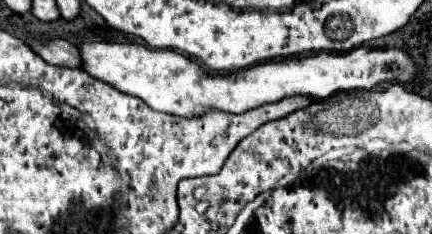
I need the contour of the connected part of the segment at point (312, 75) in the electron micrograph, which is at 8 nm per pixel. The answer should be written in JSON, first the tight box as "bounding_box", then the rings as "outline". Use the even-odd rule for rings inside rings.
{"bounding_box":[77,42,415,116],"outline":[[[85,42],[81,46],[77,46],[81,52],[81,62],[83,62],[83,70],[87,74],[91,74],[97,80],[103,80],[107,84],[111,84],[113,88],[137,96],[141,100],[145,100],[153,110],[159,112],[169,112],[175,116],[199,116],[201,112],[209,110],[209,108],[219,108],[225,112],[233,112],[233,114],[241,114],[245,110],[263,106],[267,102],[277,102],[285,96],[295,96],[295,94],[305,94],[311,96],[315,100],[323,100],[329,98],[337,92],[349,92],[349,90],[371,90],[375,86],[381,86],[385,82],[401,82],[401,84],[411,84],[415,80],[415,64],[411,62],[411,58],[397,48],[367,48],[367,46],[359,46],[353,48],[351,52],[345,54],[329,54],[329,52],[317,52],[317,54],[307,54],[307,56],[293,56],[293,58],[285,58],[279,62],[265,62],[265,64],[255,64],[253,68],[245,68],[239,72],[233,72],[229,76],[225,74],[207,74],[197,62],[189,60],[187,56],[173,52],[173,50],[151,50],[143,44],[119,44],[119,42]]]}

